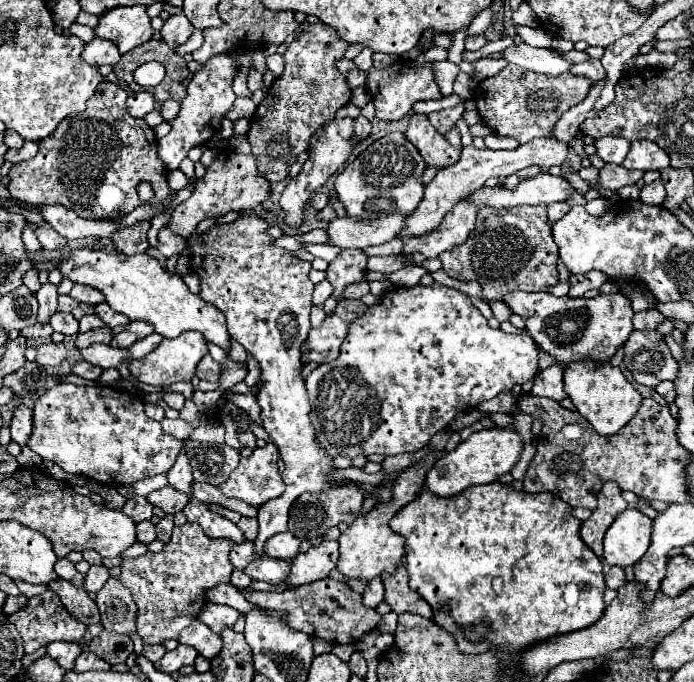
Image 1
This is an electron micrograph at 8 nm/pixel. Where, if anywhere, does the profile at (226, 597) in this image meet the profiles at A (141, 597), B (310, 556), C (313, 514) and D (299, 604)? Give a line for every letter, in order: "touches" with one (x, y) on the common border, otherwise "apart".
A: touches (212, 588)
B: apart
C: apart
D: touches (246, 598)

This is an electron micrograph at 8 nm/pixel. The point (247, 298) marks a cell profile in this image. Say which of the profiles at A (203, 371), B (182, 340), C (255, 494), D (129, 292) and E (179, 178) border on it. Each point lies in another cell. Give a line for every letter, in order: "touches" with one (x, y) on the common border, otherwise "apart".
A: apart
B: apart
C: touches (279, 495)
D: touches (219, 310)
E: apart

